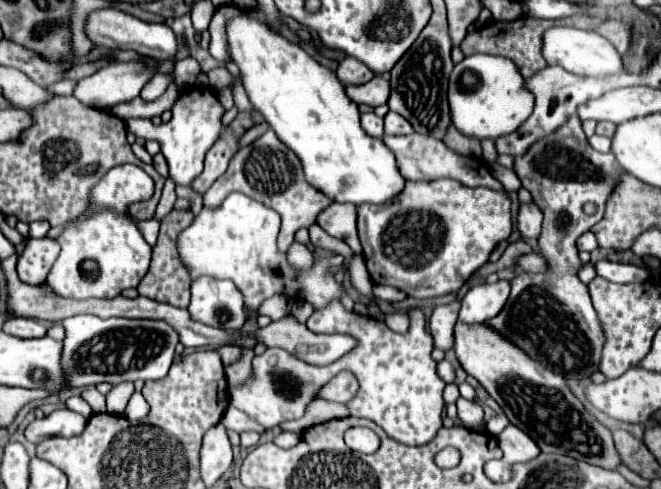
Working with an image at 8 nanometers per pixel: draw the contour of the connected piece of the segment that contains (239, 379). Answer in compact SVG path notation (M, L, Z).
M246 351L244 357L242 357L238 363L226 367L226 379L228 379L228 385L230 385L230 387L240 387L246 379L252 377L250 355L252 355L252 351Z

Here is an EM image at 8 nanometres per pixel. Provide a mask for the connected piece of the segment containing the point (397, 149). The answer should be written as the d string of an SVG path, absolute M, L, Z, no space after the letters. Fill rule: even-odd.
M410 133L404 137L384 137L384 143L394 151L400 173L404 173L404 179L410 181L436 181L436 179L456 179L468 187L488 187L494 191L504 191L504 187L492 177L486 163L478 159L466 159L454 151L450 151L440 139L434 139L430 135Z

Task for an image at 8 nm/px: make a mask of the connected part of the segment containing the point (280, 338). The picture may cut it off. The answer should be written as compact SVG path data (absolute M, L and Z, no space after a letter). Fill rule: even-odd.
M286 315L280 321L274 321L268 327L258 329L256 339L264 341L268 347L282 347L282 349L290 351L292 355L296 355L298 359L312 363L312 365L330 365L332 361L340 359L344 353L348 353L356 345L356 341L348 335L318 335L318 333L312 333L304 323L296 321L294 315Z

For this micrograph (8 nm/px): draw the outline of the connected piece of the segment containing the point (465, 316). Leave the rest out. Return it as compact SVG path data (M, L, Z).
M506 279L472 287L462 299L458 319L464 323L484 323L502 311L508 295L510 295L510 281Z

